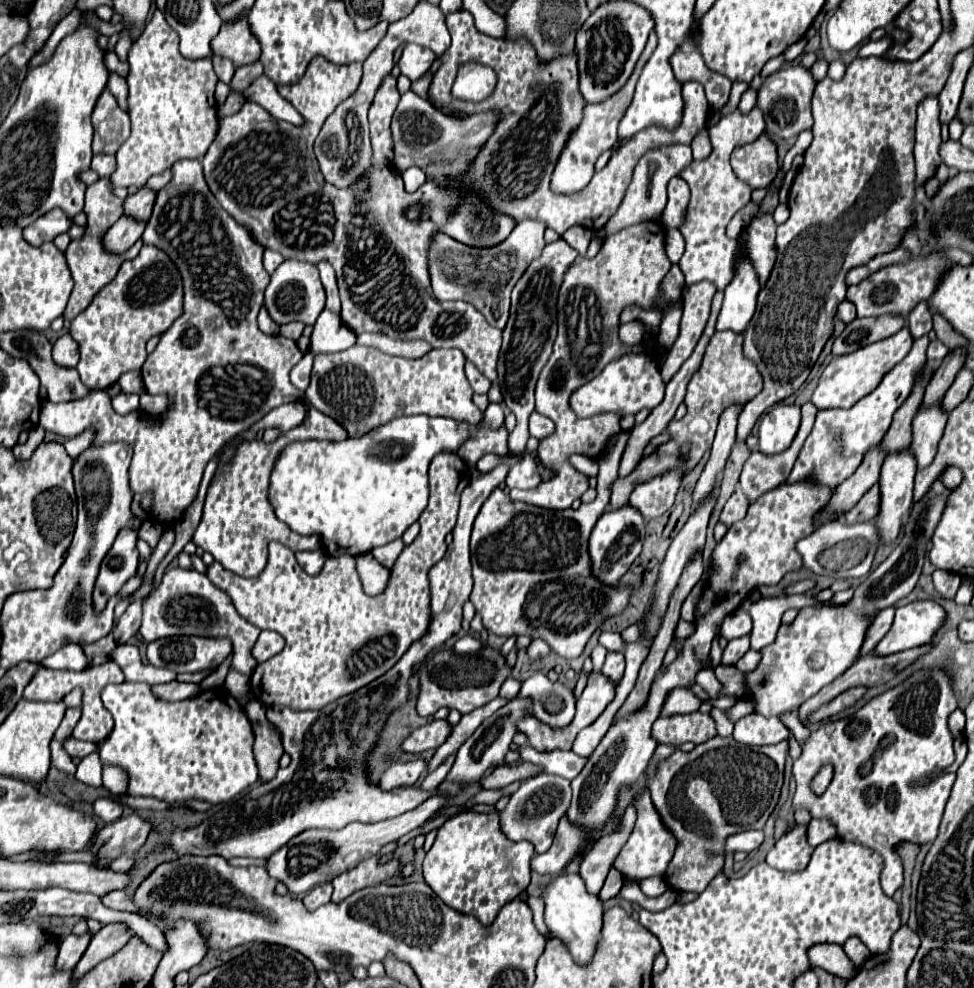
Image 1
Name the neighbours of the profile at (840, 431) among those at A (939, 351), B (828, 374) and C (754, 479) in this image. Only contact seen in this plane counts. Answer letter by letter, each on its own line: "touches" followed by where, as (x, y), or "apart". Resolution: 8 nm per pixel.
A: touches (926, 350)
B: touches (874, 388)
C: touches (794, 463)

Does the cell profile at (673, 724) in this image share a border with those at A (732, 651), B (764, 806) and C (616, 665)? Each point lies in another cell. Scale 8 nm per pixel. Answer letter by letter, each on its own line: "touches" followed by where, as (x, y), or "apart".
A: apart
B: touches (706, 740)
C: apart

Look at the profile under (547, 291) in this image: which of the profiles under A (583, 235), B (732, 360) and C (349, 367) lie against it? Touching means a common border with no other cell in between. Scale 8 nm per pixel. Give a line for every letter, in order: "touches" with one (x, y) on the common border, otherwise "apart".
A: touches (570, 246)
B: apart
C: touches (507, 442)

